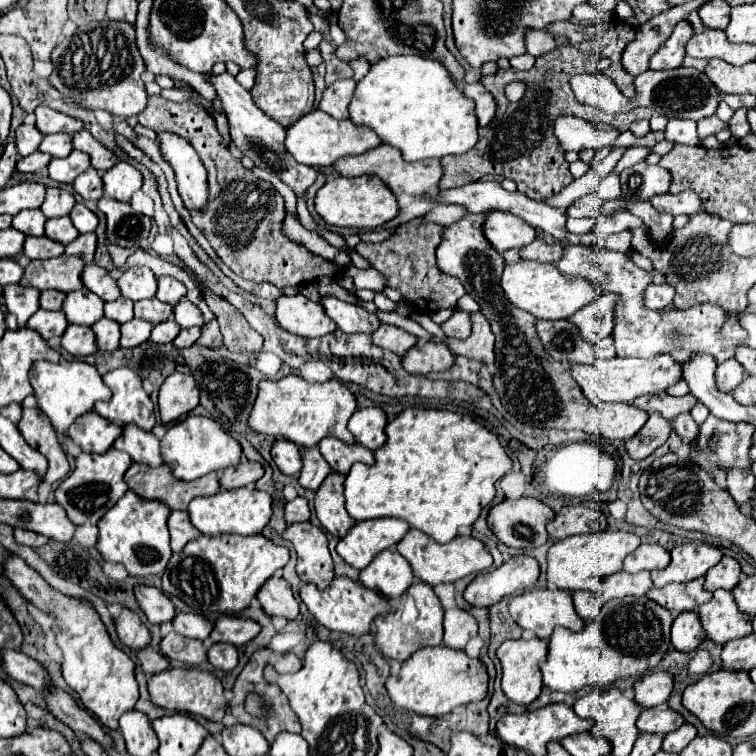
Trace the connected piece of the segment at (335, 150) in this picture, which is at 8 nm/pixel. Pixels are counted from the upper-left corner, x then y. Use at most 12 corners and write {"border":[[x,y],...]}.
{"border":[[318,108],[286,128],[286,152],[306,166],[372,150],[368,128]]}

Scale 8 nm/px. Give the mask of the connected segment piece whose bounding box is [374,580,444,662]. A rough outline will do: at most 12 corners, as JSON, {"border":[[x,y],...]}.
{"border":[[414,580],[418,618],[402,609],[374,618],[374,646],[384,658],[408,660],[442,644],[444,610],[432,586]]}

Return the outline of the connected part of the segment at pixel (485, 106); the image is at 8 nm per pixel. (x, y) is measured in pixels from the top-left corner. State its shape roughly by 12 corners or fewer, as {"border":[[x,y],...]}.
{"border":[[466,84],[462,94],[474,100],[478,124],[496,114],[492,94],[480,84]]}

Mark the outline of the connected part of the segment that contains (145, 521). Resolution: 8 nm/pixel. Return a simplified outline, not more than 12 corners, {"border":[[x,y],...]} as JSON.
{"border":[[134,492],[98,522],[98,552],[130,576],[172,556],[168,514]]}

